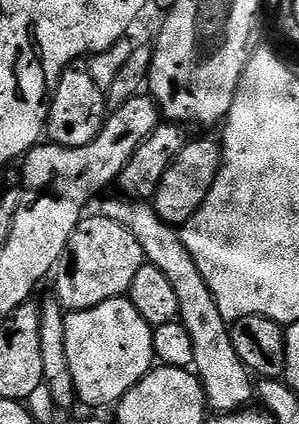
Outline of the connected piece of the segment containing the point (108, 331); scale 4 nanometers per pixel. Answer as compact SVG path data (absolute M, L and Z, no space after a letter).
M127 296L65 316L67 362L81 406L115 406L148 374L154 365L152 331Z

